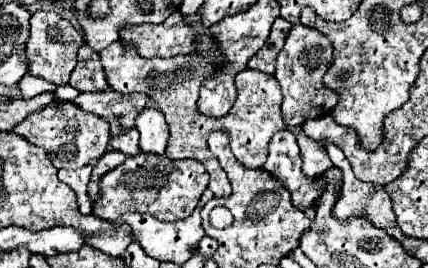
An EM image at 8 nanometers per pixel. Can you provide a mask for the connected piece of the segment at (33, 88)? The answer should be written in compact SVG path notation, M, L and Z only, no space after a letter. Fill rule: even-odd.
M25 75L19 83L19 89L21 89L23 99L31 99L33 95L39 95L43 91L55 91L55 85L43 81L43 79L37 79L33 75Z

